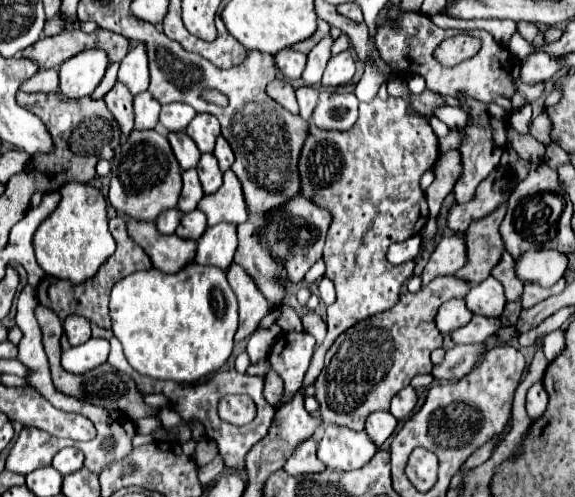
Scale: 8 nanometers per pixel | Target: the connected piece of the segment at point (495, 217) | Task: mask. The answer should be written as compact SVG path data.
M505 206L489 214L487 218L473 222L465 234L467 238L467 266L459 270L457 278L465 282L479 284L491 276L491 270L499 264L501 254L505 252L499 226L505 218Z

